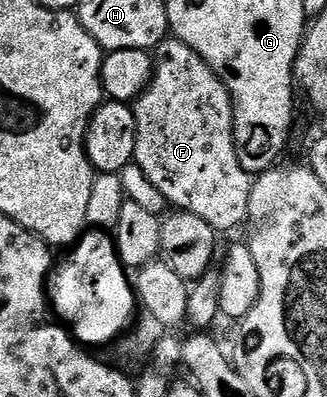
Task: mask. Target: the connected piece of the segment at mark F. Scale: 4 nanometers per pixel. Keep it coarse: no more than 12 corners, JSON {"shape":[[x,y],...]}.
{"shape":[[174,38],[133,162],[219,234],[248,219],[227,87]]}

